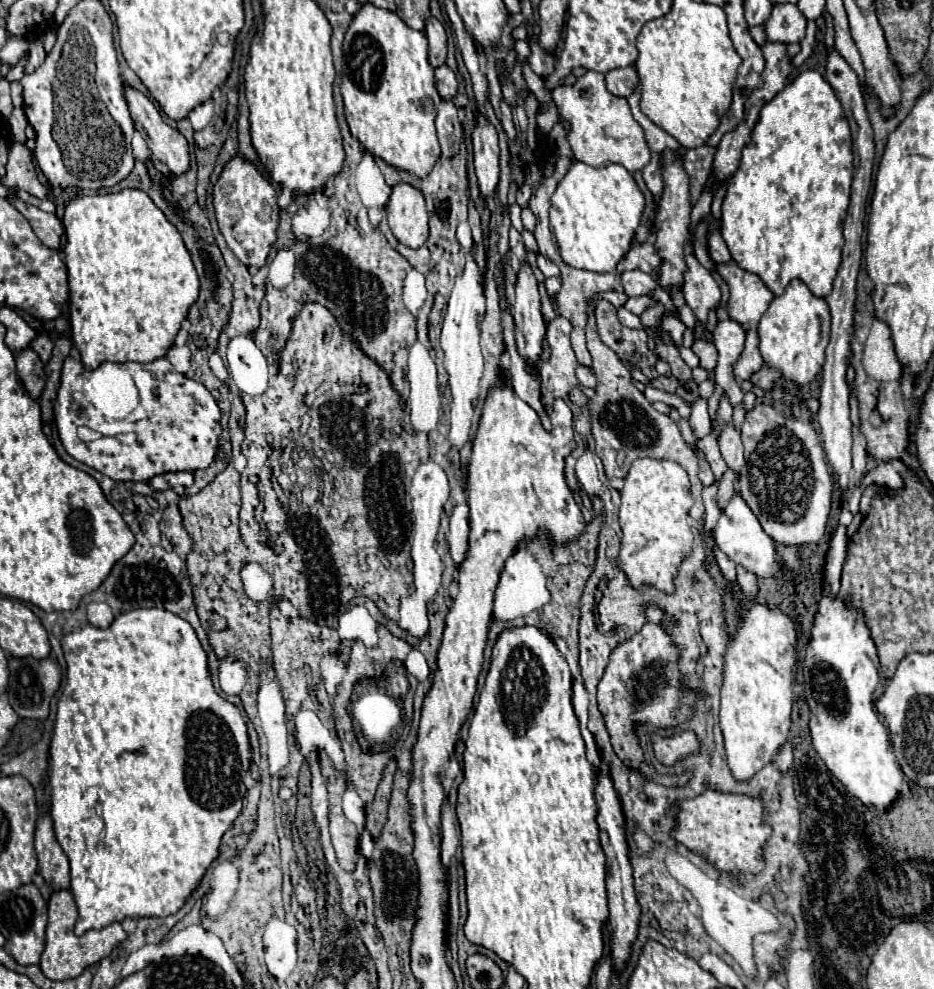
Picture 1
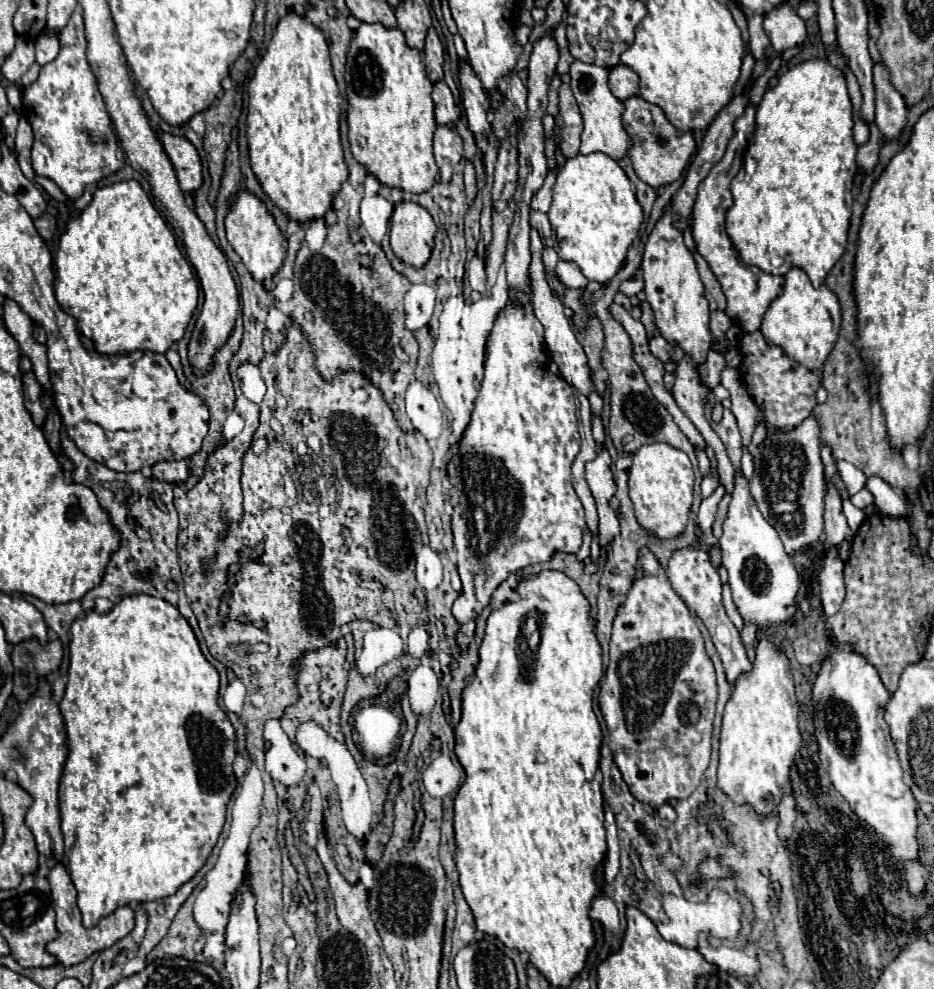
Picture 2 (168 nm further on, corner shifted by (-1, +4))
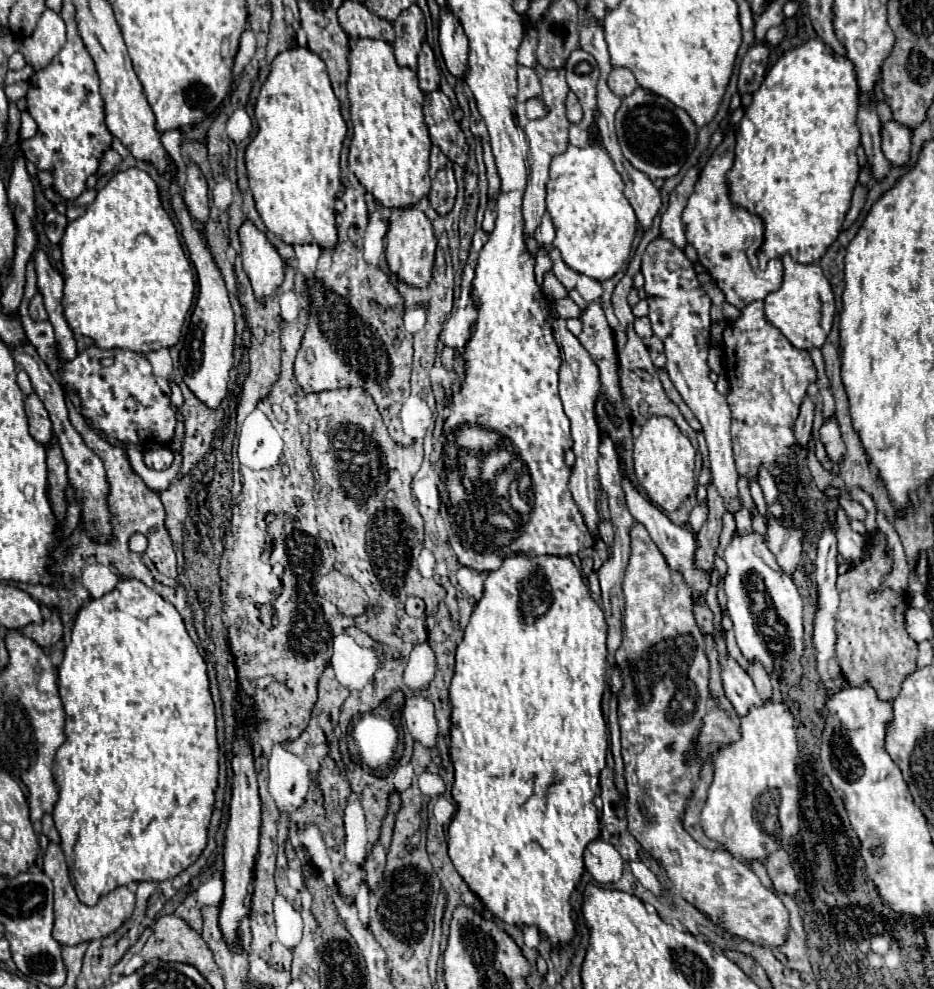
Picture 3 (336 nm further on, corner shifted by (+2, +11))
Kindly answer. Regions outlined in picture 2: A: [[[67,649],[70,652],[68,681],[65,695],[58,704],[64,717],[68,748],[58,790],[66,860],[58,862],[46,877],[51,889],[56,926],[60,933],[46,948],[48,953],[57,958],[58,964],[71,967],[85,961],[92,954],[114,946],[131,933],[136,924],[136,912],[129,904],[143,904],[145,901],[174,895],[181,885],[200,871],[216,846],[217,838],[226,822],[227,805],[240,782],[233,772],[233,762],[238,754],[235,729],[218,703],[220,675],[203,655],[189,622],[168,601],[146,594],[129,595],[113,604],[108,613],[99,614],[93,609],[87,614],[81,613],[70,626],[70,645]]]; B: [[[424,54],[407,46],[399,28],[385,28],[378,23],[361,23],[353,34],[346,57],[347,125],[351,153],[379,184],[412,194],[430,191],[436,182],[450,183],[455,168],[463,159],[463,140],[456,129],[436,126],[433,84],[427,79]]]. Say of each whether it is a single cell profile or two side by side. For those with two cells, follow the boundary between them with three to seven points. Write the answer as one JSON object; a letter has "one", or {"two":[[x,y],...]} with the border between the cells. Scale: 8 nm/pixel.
{"A":{"two":[[65,862],[76,891],[76,905],[84,926],[92,926],[118,906],[128,906]]},"B":{"two":[[437,127],[433,134],[432,146],[434,162],[438,168],[438,181]]}}

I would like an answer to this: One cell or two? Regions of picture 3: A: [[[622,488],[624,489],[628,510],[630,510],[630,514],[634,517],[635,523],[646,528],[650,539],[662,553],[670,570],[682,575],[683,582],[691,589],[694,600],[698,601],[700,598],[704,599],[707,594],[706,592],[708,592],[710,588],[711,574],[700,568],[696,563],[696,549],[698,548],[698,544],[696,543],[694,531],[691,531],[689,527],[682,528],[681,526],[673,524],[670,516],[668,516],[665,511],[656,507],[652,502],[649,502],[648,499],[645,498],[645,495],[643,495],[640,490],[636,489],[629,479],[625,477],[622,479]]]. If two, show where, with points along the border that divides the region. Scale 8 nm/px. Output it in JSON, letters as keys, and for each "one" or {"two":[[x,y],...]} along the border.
{"A":"one"}

